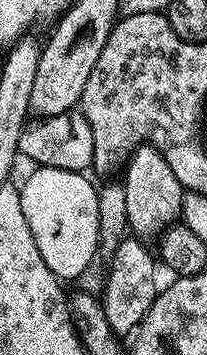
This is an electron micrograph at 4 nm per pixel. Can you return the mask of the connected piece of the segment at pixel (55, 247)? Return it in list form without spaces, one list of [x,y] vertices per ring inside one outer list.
[[[39,166],[33,169],[33,173],[19,187],[19,200],[22,202],[22,214],[26,218],[35,247],[42,255],[42,260],[46,261],[57,278],[68,282],[69,275],[74,274],[80,278],[79,268],[85,266],[84,262],[93,263],[94,246],[99,245],[99,224],[98,224],[98,197],[97,187],[86,178],[81,171],[50,168],[49,166]]]

